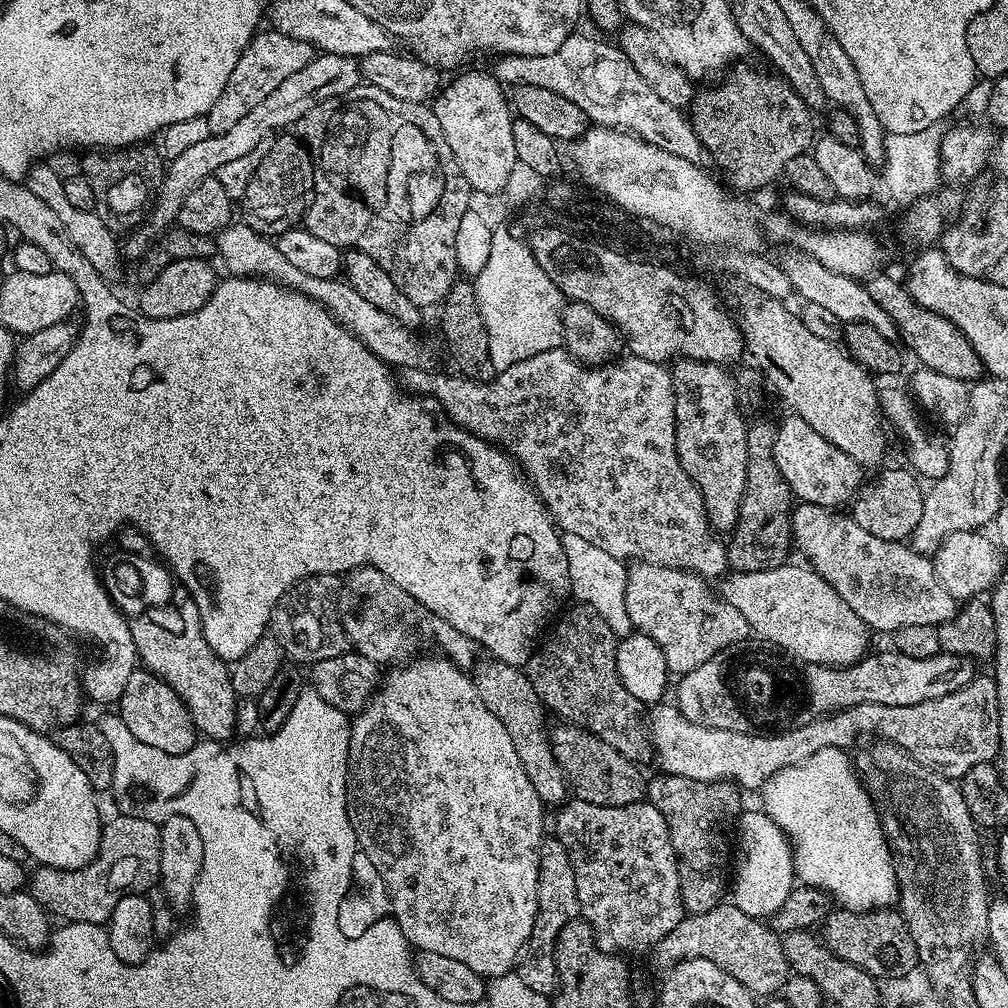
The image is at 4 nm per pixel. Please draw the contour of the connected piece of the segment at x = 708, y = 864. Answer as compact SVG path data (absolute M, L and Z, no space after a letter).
M656 774L653 780L651 777L647 781L647 803L658 809L668 827L680 871L685 913L709 912L725 899L724 887L727 889L730 884L730 837L742 813L740 795L741 789L726 780L700 782L694 778Z

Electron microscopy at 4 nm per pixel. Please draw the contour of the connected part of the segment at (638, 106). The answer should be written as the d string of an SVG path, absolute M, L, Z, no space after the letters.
M580 35L568 36L554 54L499 57L495 61L494 75L504 86L530 84L556 92L574 102L574 106L578 106L593 125L623 128L660 150L678 154L678 158L686 158L686 162L691 164L703 165L706 153L698 134L694 134L691 119L670 102L662 102L662 98L646 86L642 74L634 70L630 58L626 58L619 46Z

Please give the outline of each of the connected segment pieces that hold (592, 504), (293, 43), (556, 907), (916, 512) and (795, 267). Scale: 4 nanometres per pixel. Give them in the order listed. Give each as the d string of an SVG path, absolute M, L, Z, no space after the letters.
M563 347L551 348L546 350L542 354L534 354L534 358L522 358L522 362L514 362L514 366L509 368L502 368L497 371L495 377L490 381L472 381L470 378L461 375L453 374L451 376L448 372L440 372L441 370L433 370L427 372L426 370L418 370L417 368L402 368L398 372L398 383L405 392L413 396L429 396L434 398L444 407L445 414L453 420L459 428L464 428L470 434L474 434L478 438L487 440L489 444L494 444L498 448L503 448L513 460L516 461L517 468L520 469L525 480L536 489L537 496L540 497L541 502L544 504L544 510L547 515L551 516L552 523L556 525L557 529L561 533L569 532L570 534L579 534L585 540L585 542L590 542L593 546L600 547L601 550L606 550L606 554L614 554L614 558L623 560L625 562L643 562L646 564L657 564L658 566L666 566L667 568L683 568L685 572L694 572L705 578L720 578L729 571L728 562L727 562L727 547L725 541L721 539L717 533L713 532L712 527L708 524L708 519L706 518L706 506L702 502L702 494L698 490L698 486L694 486L694 482L686 474L686 470L682 470L682 462L678 462L678 450L676 449L676 419L674 418L674 390L672 389L672 373L667 367L663 364L655 364L649 360L643 360L637 356L631 354L625 355L625 360L620 360L621 358L613 359L611 362L605 362L599 366L589 366L586 364L580 363L576 357L570 355Z
M275 30L257 31L251 42L246 46L242 58L238 58L238 66L234 66L234 74L230 74L230 82L226 82L226 90L222 90L218 102L210 106L208 111L208 125L212 134L222 134L230 130L230 126L235 126L239 120L244 117L266 94L270 94L290 74L302 70L312 61L314 55L313 45L299 40L290 38L290 34L282 34Z
M555 838L545 839L540 847L538 862L538 914L534 922L534 930L530 930L530 938L524 946L524 951L516 961L515 975L530 986L537 994L551 997L556 991L556 939L566 926L566 922L580 916L578 902L578 886L574 882L574 866L570 862L570 854L566 854L566 846Z
M904 468L881 469L880 474L860 486L850 506L850 515L858 526L884 541L909 539L922 516L925 489L920 486L921 479L911 469Z
M790 250L781 259L780 265L785 274L790 278L793 291L803 301L815 302L831 311L842 323L862 321L866 325L873 326L883 337L895 339L897 337L896 323L886 314L882 306L879 306L868 292L867 287L855 277L838 274L829 270L813 256L806 255L799 250Z

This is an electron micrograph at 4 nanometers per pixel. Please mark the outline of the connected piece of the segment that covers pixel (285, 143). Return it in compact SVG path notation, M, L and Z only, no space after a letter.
M280 134L272 140L270 150L266 150L266 158L258 170L254 170L254 178L250 178L250 186L246 186L246 194L238 202L238 212L242 215L243 223L249 224L253 230L261 236L275 238L281 236L286 230L297 227L304 219L304 213L308 210L308 204L312 200L314 190L314 170L316 165L308 152L308 147L300 141L295 134Z

